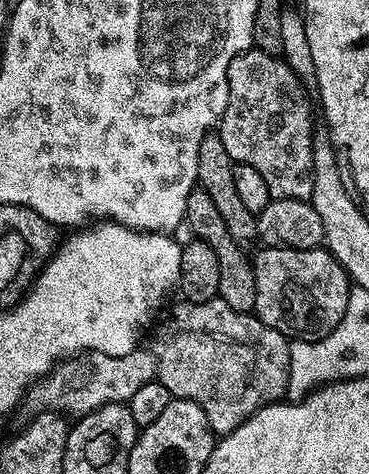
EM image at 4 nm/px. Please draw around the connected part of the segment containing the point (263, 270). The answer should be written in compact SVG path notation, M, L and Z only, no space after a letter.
M265 246L252 255L255 272L255 308L253 313L263 323L290 340L317 342L326 338L343 320L351 279L335 255L325 248L296 250Z

